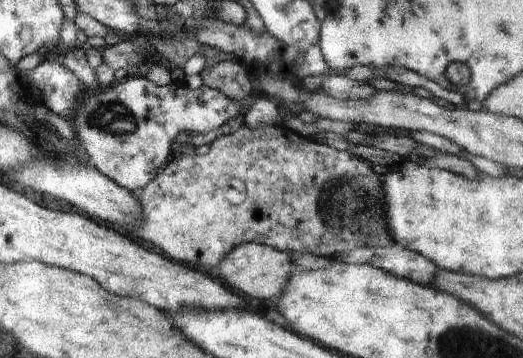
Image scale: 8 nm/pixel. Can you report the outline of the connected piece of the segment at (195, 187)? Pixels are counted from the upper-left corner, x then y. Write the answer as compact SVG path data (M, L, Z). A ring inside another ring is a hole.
M243 125L236 133L221 136L219 139L213 141L209 145L209 152L205 155L197 155L193 157L177 158L173 157L169 159L167 165L159 171L144 188L141 196L136 198L142 203L144 209L144 221L137 231L139 237L143 237L145 241L149 243L155 243L163 255L181 262L185 265L191 265L191 267L215 267L218 266L226 257L230 254L230 251L237 246L242 246L246 243L263 244L278 249L282 252L292 253L312 253L313 255L323 258L337 258L343 257L349 253L352 249L355 249L355 243L347 243L343 239L337 239L335 233L331 233L327 227L323 227L323 217L319 213L319 197L321 197L321 191L329 185L329 181L341 181L341 179L351 179L351 177L373 177L373 169L368 162L358 155L352 154L349 150L338 150L333 147L317 143L309 137L301 136L296 132L293 132L291 128L287 128L285 125L269 126L259 125L258 127L248 128ZM227 181L241 181L243 189L245 189L245 199L239 201L237 205L227 197L227 189L231 187Z

